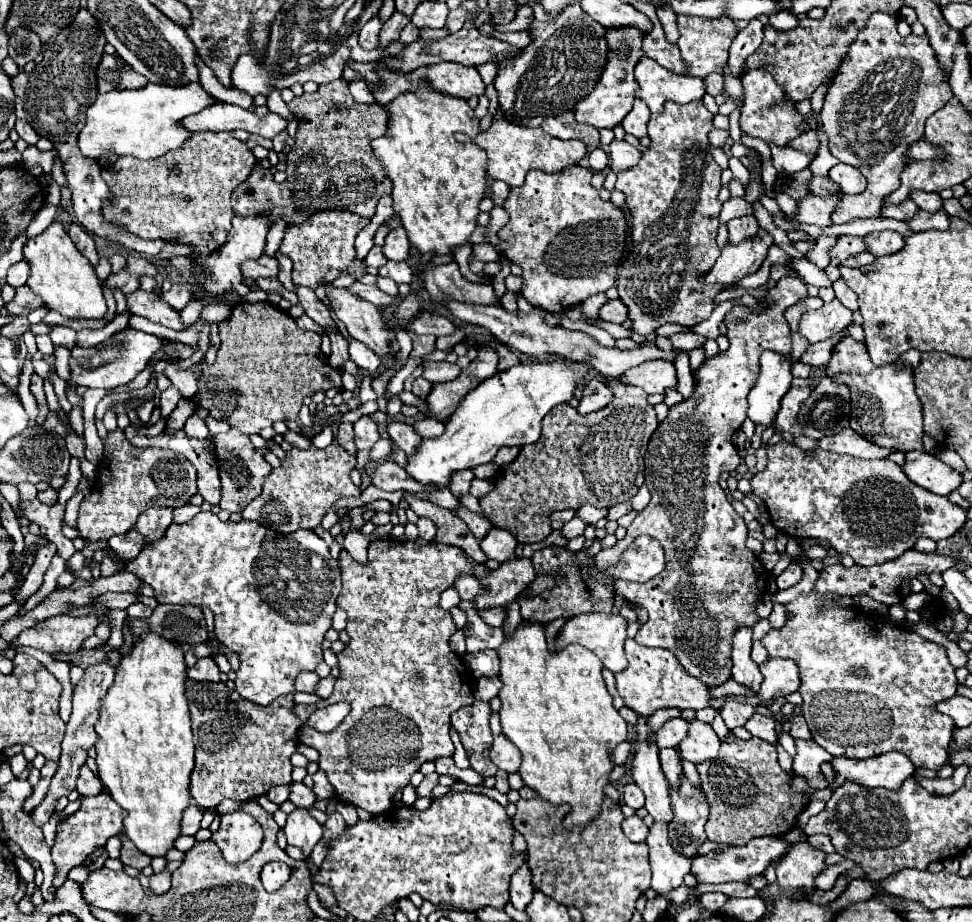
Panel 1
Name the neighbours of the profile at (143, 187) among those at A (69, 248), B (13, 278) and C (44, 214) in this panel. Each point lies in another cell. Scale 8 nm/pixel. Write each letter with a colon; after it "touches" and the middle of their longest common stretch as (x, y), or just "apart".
A: apart
B: apart
C: apart

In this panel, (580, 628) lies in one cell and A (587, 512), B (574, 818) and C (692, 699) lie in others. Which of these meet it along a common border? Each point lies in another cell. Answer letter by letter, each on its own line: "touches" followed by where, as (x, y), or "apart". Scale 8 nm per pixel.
A: apart
B: touches (585, 648)
C: touches (625, 657)

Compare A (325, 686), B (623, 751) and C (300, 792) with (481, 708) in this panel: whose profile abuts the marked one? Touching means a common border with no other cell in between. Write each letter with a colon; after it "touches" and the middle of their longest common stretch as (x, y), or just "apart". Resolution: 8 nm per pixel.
A: apart
B: apart
C: apart

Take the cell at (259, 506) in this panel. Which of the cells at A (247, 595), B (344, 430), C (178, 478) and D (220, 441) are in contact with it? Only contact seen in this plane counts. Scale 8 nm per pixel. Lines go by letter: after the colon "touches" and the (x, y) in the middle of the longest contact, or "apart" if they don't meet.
A: touches (274, 530)
B: touches (345, 448)
C: apart
D: touches (261, 490)

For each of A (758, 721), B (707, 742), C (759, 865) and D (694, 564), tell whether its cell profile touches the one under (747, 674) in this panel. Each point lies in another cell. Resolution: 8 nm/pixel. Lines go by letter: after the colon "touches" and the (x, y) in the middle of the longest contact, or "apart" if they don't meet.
A: apart
B: apart
C: apart
D: touches (730, 645)

